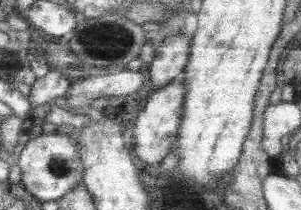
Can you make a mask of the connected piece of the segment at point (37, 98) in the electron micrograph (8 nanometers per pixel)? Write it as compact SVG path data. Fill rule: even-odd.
M51 71L49 74L40 78L30 92L30 99L33 103L36 117L39 117L43 108L47 107L51 101L58 97L66 97L73 86L73 81L64 73Z

